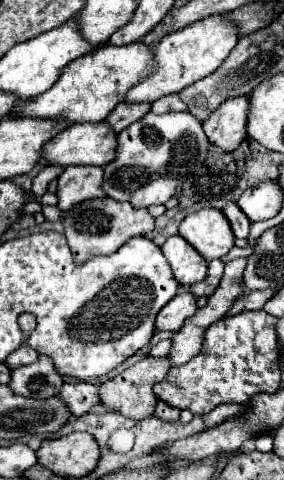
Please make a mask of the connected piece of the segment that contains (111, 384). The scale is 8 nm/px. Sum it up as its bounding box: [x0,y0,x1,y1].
[100,358,170,420]

